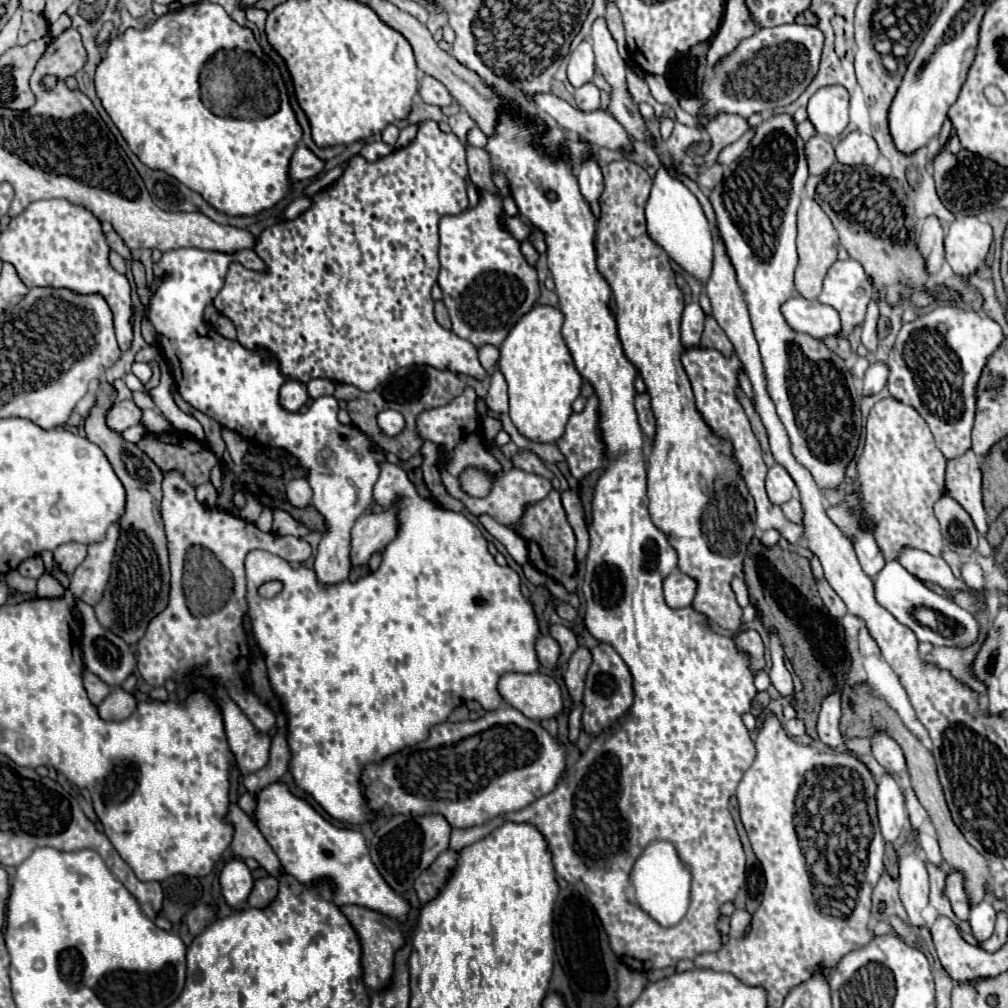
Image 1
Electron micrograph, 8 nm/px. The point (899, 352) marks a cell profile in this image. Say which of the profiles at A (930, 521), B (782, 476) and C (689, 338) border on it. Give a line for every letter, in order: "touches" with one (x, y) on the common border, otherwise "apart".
A: touches (923, 420)
B: apart
C: apart

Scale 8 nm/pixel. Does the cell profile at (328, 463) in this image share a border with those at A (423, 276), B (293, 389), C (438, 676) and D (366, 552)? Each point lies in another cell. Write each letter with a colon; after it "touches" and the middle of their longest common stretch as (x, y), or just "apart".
A: touches (245, 268)
B: touches (279, 400)
C: touches (325, 585)
D: touches (350, 536)

